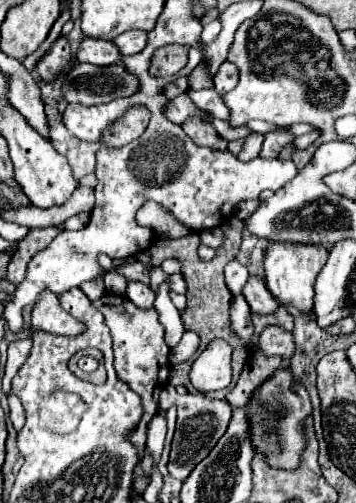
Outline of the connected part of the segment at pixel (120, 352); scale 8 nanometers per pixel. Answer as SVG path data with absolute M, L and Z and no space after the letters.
M104 293L98 301L94 301L94 307L104 313L106 323L110 327L110 333L114 339L114 367L118 371L118 377L142 397L144 415L138 429L130 435L130 441L138 447L140 457L142 457L142 451L146 445L146 423L158 413L158 395L162 387L168 383L170 349L164 343L164 327L160 325L158 311L154 307L148 311L142 311L140 307L134 307L134 303L130 303L130 299L122 295Z

